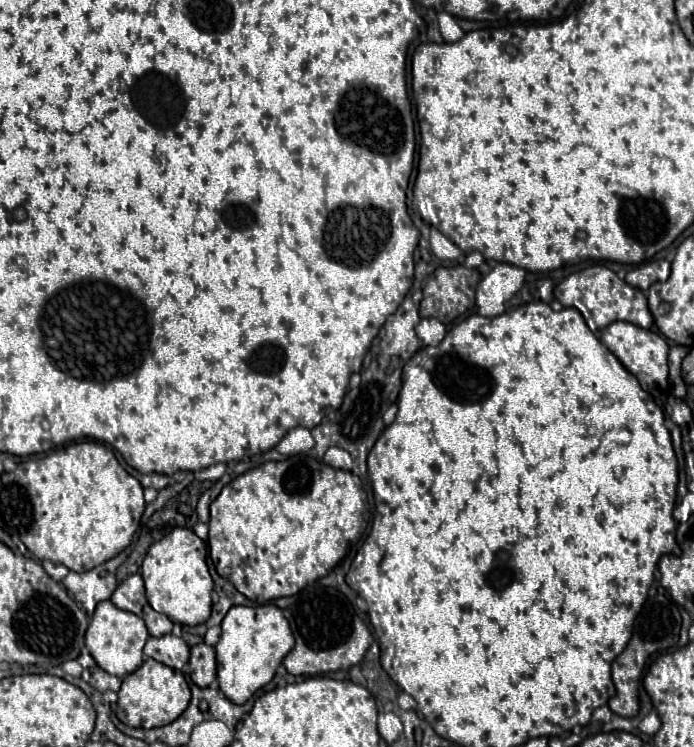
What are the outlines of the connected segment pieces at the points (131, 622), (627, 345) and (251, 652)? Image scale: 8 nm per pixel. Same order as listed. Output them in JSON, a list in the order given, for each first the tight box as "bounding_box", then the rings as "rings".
[{"bounding_box":[85,601,149,677],"rings":[[[101,601],[101,605],[97,605],[93,619],[89,623],[89,629],[85,633],[85,645],[91,653],[91,657],[95,659],[95,663],[103,671],[117,675],[117,677],[125,677],[141,667],[143,647],[145,647],[147,639],[149,639],[149,633],[147,633],[143,619],[137,617],[135,613],[117,609],[111,601]]]},{"bounding_box":[601,321,671,399],"rings":[[[615,321],[613,325],[605,327],[601,331],[601,343],[607,345],[607,349],[639,379],[641,387],[655,399],[665,399],[671,393],[671,381],[669,381],[669,367],[667,367],[667,351],[669,345],[665,339],[649,329],[641,329],[627,321]]]},{"bounding_box":[215,603,293,705],"rings":[[[273,603],[257,605],[257,607],[235,605],[227,611],[221,627],[223,627],[223,633],[215,647],[219,689],[225,693],[229,701],[241,705],[257,689],[261,689],[273,679],[283,657],[293,647],[293,633],[281,609]]]}]

